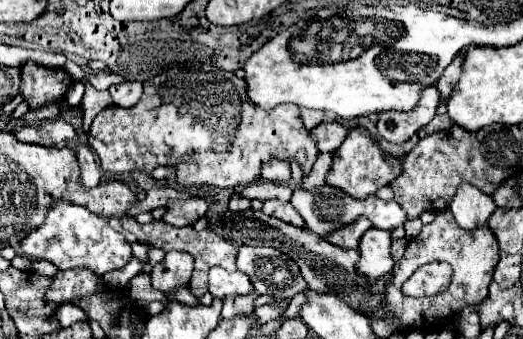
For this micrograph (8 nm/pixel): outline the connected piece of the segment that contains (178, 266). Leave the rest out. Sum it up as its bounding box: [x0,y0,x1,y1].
[151,251,193,291]

